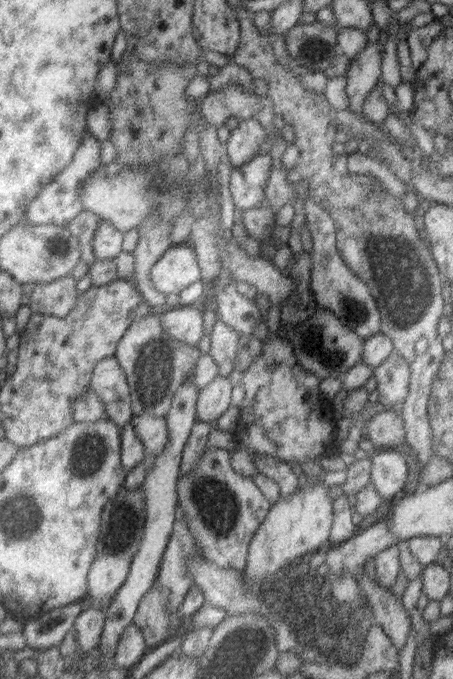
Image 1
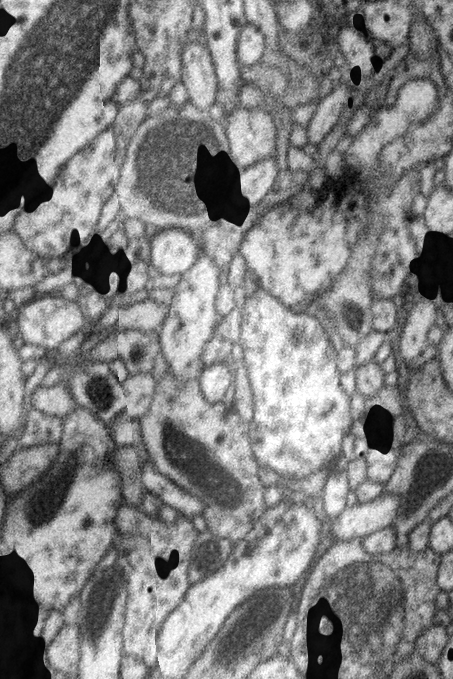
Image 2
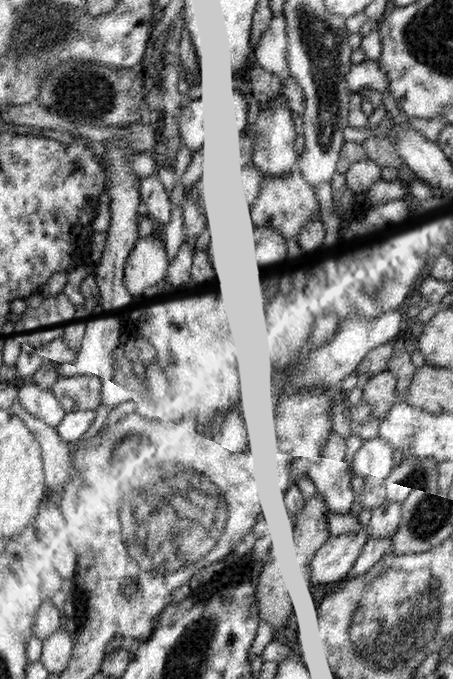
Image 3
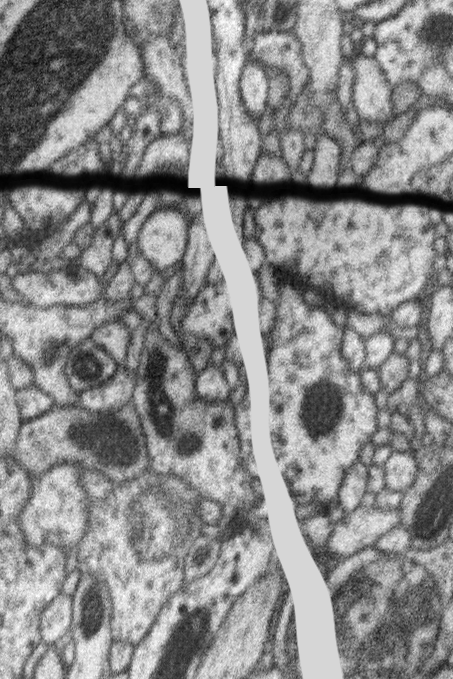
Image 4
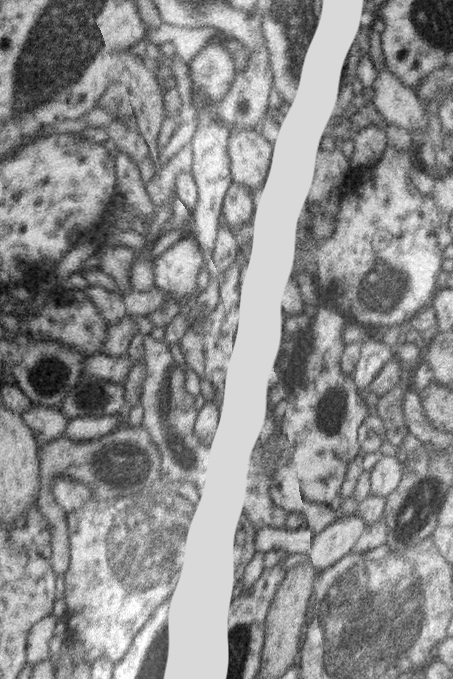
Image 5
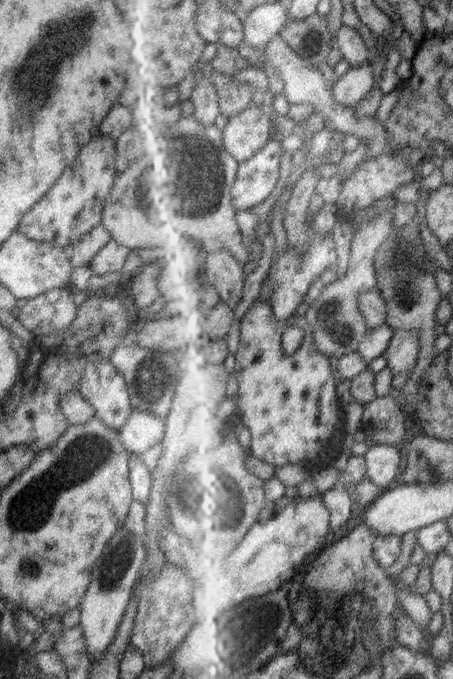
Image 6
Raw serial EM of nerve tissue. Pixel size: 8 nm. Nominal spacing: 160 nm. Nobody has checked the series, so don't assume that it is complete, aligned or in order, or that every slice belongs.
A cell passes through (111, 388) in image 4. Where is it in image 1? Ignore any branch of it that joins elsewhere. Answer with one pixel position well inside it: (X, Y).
(153, 431)

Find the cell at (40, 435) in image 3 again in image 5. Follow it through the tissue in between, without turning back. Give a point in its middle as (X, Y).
(70, 494)

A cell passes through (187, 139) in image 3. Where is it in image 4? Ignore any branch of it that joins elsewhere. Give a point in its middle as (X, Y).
(254, 86)

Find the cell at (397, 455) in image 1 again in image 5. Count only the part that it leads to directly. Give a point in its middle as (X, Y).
(386, 475)

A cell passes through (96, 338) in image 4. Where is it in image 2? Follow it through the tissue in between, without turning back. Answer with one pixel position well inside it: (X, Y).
(138, 350)

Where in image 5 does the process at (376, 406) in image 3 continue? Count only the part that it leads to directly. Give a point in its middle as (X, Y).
(390, 407)

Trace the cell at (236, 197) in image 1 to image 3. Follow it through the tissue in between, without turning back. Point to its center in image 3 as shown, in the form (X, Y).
(267, 249)

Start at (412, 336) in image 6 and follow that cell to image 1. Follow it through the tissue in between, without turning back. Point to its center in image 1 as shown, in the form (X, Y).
(393, 376)

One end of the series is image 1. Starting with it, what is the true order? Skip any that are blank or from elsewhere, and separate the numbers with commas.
1, 6, 2, 4, 5, 3

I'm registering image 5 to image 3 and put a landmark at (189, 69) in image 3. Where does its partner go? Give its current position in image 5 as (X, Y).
(184, 36)

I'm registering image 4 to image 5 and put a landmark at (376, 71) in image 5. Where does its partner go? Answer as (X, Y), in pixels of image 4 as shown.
(367, 93)

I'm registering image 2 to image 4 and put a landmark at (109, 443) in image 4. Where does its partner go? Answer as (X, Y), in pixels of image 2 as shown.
(120, 470)

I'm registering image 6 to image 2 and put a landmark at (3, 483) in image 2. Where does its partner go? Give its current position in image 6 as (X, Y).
(3, 480)

